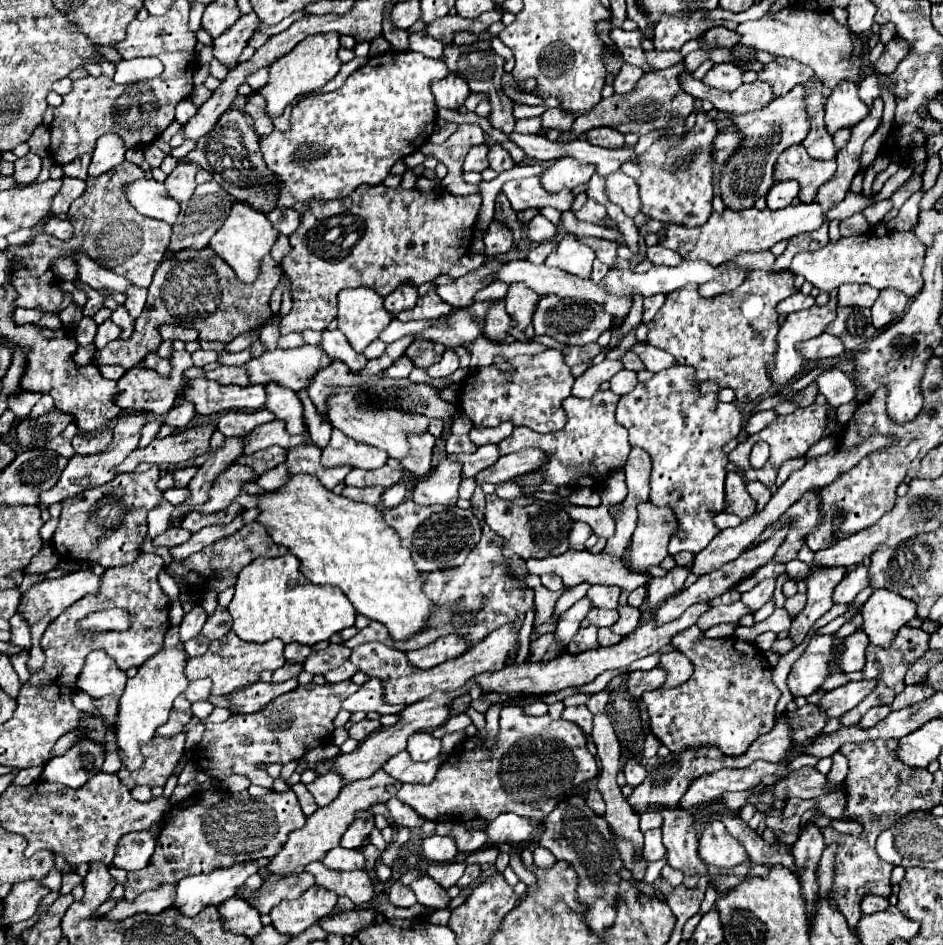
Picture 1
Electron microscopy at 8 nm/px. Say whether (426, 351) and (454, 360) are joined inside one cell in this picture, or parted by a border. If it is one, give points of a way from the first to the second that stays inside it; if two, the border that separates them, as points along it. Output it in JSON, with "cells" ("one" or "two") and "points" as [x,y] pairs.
{"cells":"two","points":[[426,370],[442,358],[447,348]]}

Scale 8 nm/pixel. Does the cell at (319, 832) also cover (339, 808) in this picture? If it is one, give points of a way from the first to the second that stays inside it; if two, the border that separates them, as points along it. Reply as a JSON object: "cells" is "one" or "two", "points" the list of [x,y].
{"cells":"one","points":[[328,819]]}

